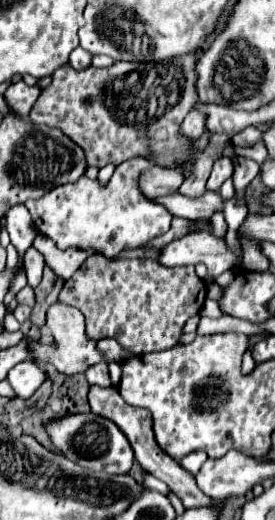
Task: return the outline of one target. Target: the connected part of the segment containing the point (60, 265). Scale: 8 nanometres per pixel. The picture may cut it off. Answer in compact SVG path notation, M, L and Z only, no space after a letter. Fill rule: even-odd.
M41 233L35 237L33 247L43 253L45 263L53 269L53 273L65 281L77 271L77 267L81 267L89 255L93 255L93 251L59 251L55 243Z

